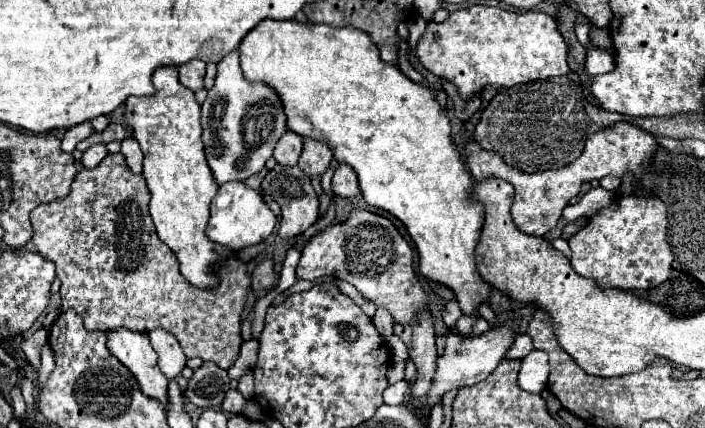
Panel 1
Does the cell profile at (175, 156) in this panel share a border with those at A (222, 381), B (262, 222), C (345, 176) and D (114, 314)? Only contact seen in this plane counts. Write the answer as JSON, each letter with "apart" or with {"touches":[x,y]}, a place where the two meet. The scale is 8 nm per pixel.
{"A":"apart","B":{"touches":[207,224]},"C":"apart","D":{"touches":[172,251]}}

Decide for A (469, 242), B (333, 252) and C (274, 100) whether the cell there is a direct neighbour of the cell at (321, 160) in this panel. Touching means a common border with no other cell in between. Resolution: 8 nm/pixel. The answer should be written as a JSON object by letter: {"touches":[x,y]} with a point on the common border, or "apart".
{"A":{"touches":[322,142]},"B":"apart","C":"apart"}

